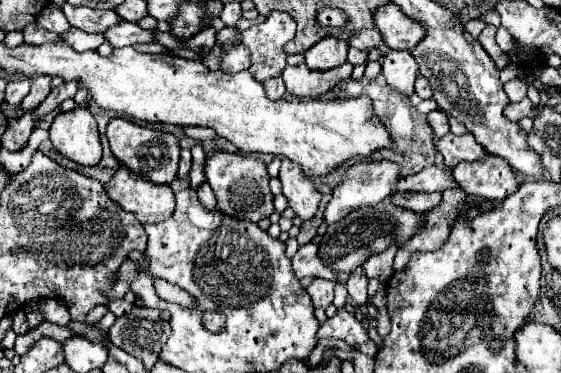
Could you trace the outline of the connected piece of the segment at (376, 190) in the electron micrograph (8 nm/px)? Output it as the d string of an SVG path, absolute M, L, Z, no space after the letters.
M382 159L382 161L358 161L354 163L352 167L346 169L344 173L344 179L340 181L340 185L334 189L332 193L332 199L326 207L326 213L324 213L324 219L328 223L336 223L336 221L342 221L344 217L348 217L354 209L358 207L364 207L364 205L378 205L382 203L390 193L394 193L394 187L396 183L400 181L400 165L394 163L394 161L388 161L388 159Z

